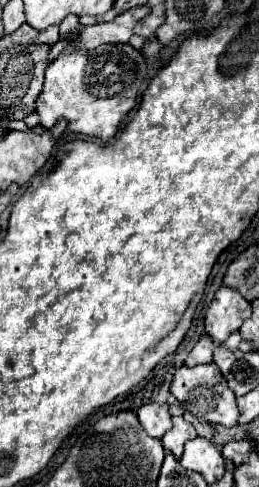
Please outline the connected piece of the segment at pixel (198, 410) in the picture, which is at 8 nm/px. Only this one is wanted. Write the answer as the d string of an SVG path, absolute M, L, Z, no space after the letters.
M214 362L210 364L200 364L194 368L182 366L176 370L170 392L182 402L182 406L192 412L198 418L204 418L210 424L222 424L226 428L238 426L238 406L236 406L236 396L234 392L228 388L228 384L224 382L224 376L220 374L218 366Z

